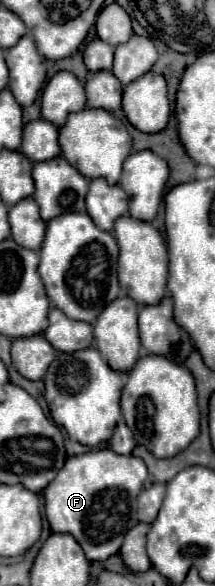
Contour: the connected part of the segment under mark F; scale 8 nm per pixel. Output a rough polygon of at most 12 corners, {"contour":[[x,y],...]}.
{"contour":[[111,449],[69,457],[45,489],[51,531],[89,561],[119,553],[147,479]]}

